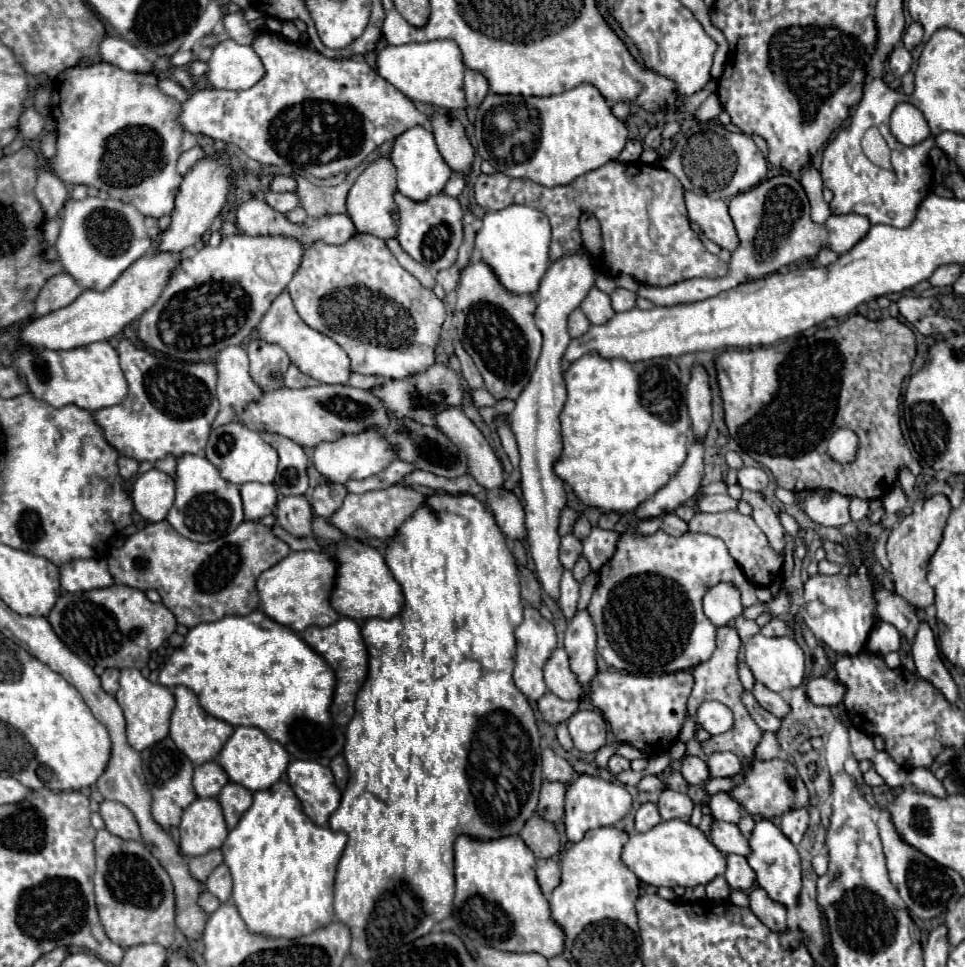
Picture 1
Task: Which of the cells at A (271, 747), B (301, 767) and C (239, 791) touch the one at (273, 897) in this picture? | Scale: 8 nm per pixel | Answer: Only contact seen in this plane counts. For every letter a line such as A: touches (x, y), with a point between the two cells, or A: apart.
A: touches (269, 786)
B: touches (302, 805)
C: touches (243, 812)

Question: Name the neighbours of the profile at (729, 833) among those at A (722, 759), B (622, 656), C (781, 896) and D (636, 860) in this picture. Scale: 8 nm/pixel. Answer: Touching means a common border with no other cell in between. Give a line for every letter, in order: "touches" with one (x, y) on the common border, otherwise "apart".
A: apart
B: apart
C: touches (749, 849)
D: touches (715, 846)

